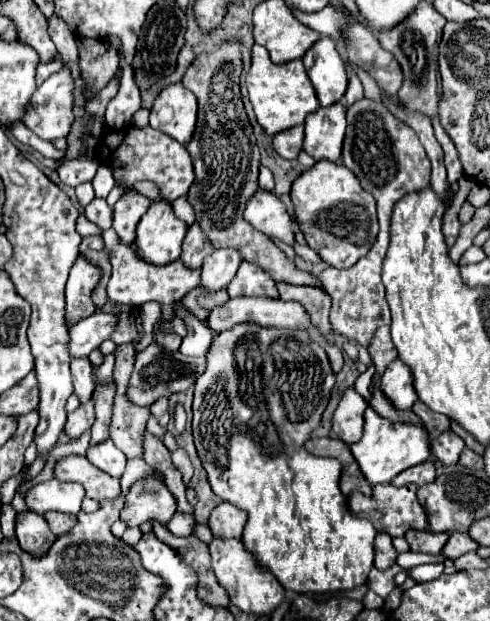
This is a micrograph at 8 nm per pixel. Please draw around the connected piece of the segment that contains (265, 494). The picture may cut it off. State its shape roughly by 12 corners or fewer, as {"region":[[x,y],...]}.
{"region":[[236,324],[196,380],[212,492],[292,592],[362,586],[376,530],[304,450],[334,386],[304,332]]}

